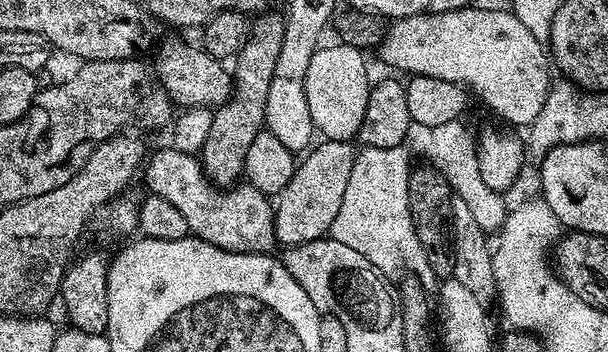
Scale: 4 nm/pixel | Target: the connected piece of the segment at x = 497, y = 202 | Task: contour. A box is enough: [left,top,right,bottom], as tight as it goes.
[407,120,508,234]

